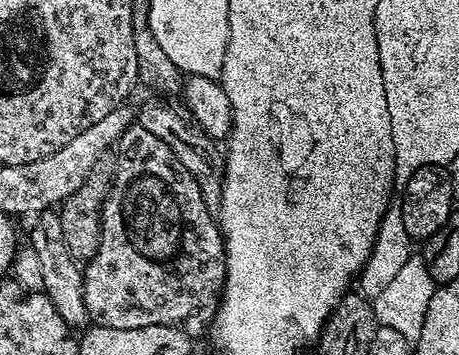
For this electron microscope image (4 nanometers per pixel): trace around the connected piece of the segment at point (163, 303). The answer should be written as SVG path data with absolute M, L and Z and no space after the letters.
M138 125L128 127L122 133L119 143L115 148L116 176L112 182L112 188L108 199L102 209L102 221L100 222L100 244L98 253L83 264L84 273L84 300L88 310L89 320L95 326L109 327L110 329L142 329L146 325L184 325L187 319L192 319L200 314L204 321L211 320L220 306L220 296L224 293L224 236L221 235L217 220L214 218L213 208L206 205L202 197L202 189L198 189L198 181L185 171L177 161L167 139L154 137L150 129L142 129Z

